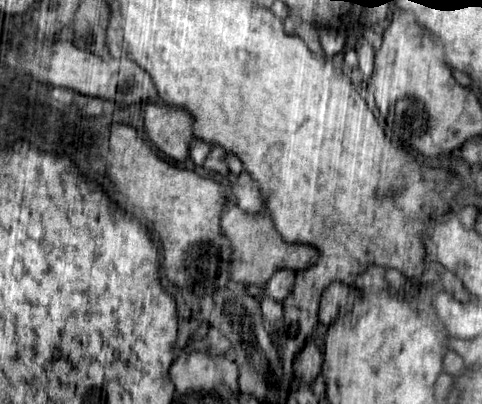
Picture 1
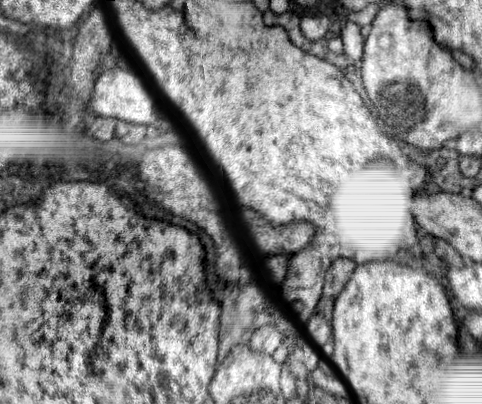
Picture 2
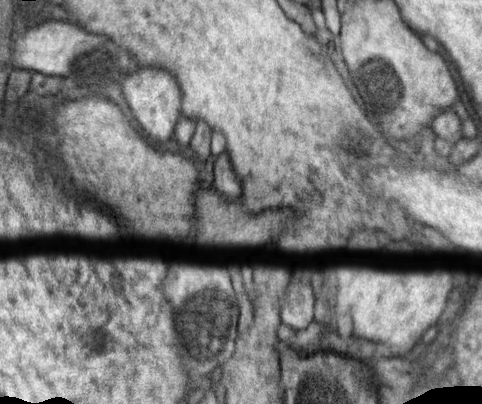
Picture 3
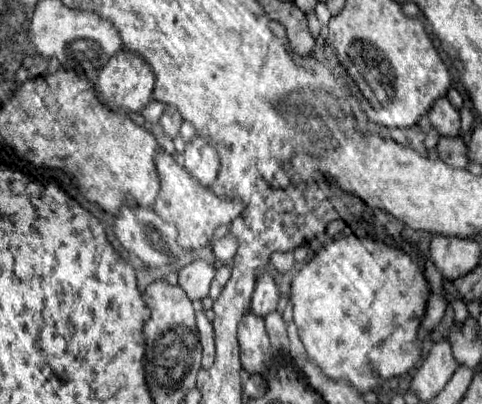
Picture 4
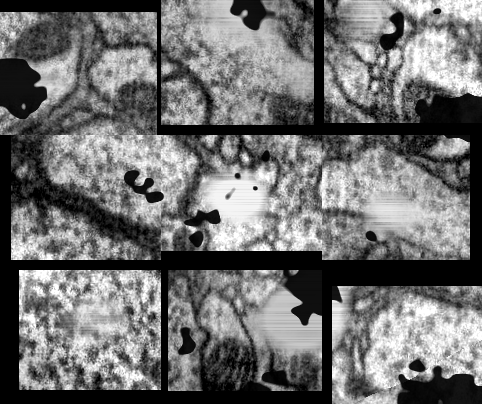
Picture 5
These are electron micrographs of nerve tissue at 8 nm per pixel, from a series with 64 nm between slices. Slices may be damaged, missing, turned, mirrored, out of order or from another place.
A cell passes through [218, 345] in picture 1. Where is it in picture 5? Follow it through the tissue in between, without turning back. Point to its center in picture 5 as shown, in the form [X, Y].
[256, 291]

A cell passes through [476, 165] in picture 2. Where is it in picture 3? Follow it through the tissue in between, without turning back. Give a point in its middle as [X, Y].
[442, 147]

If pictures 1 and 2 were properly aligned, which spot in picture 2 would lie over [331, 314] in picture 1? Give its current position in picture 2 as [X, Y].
[338, 290]

